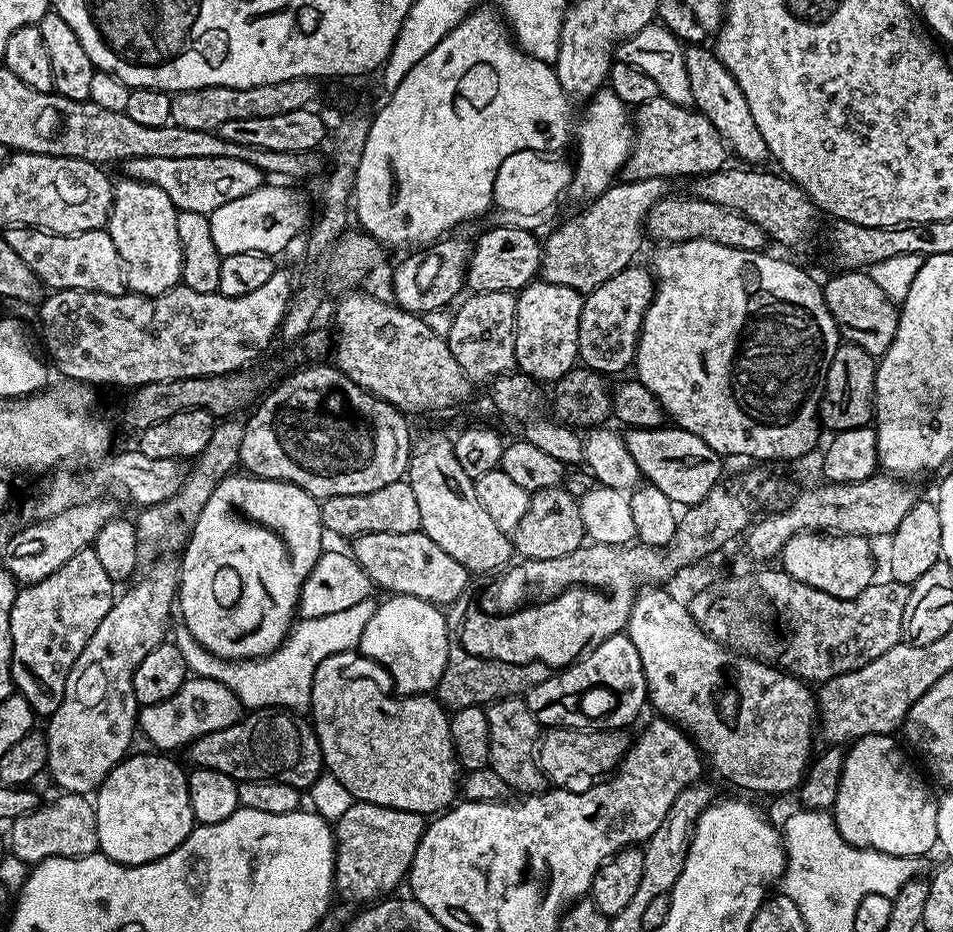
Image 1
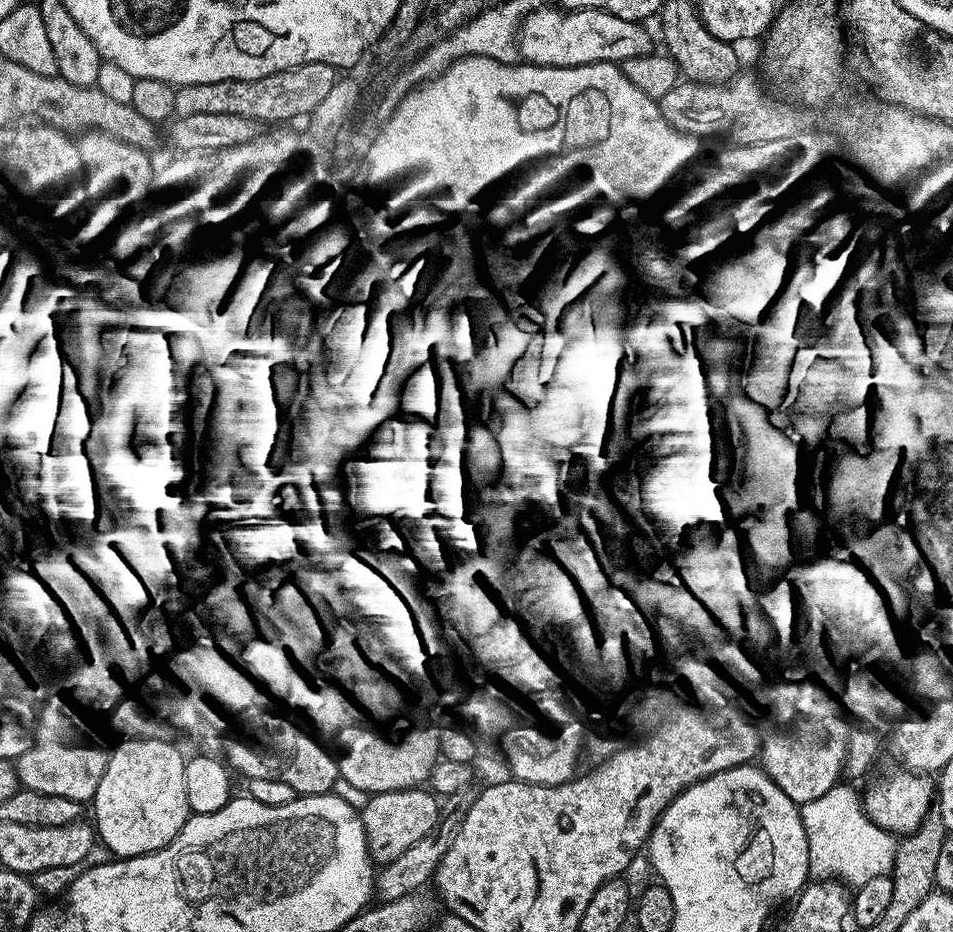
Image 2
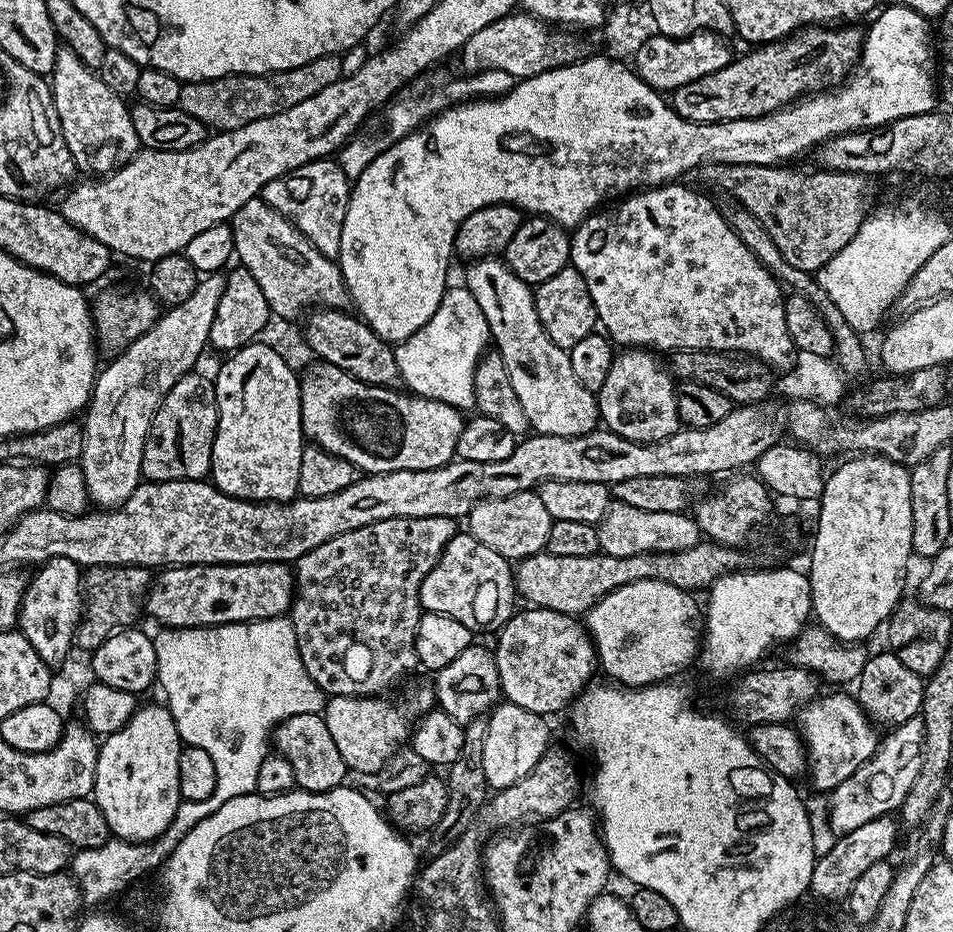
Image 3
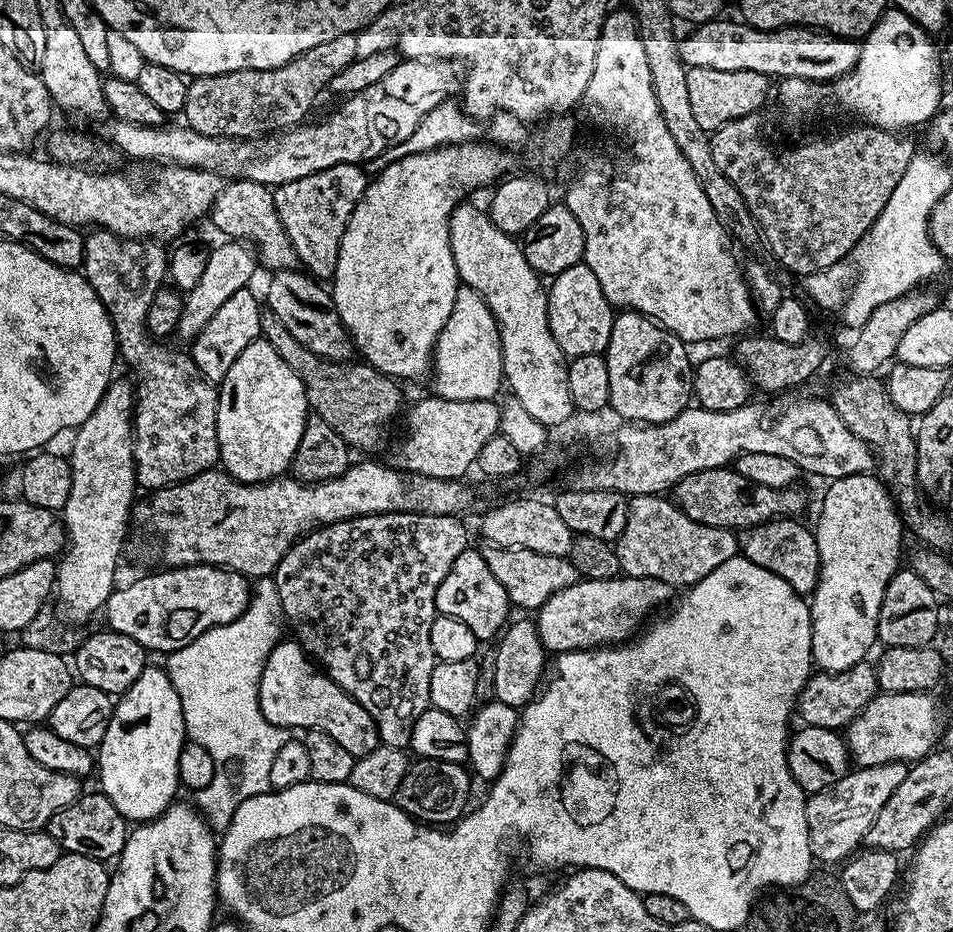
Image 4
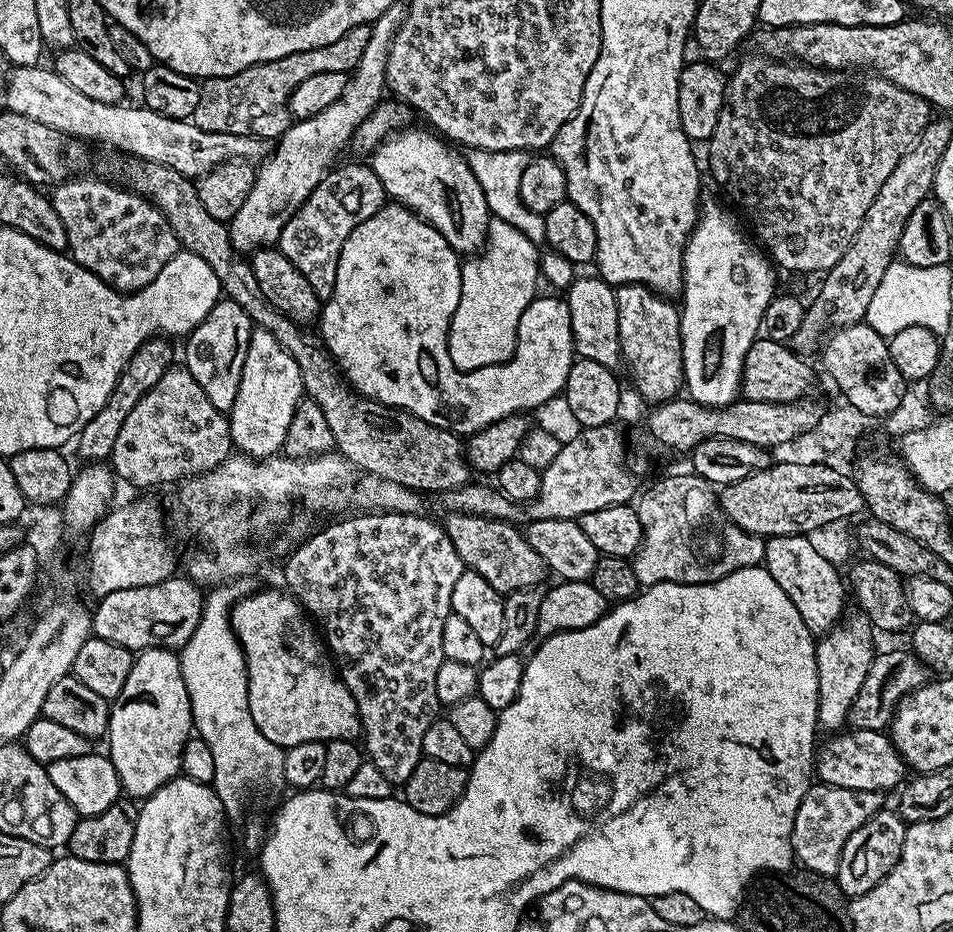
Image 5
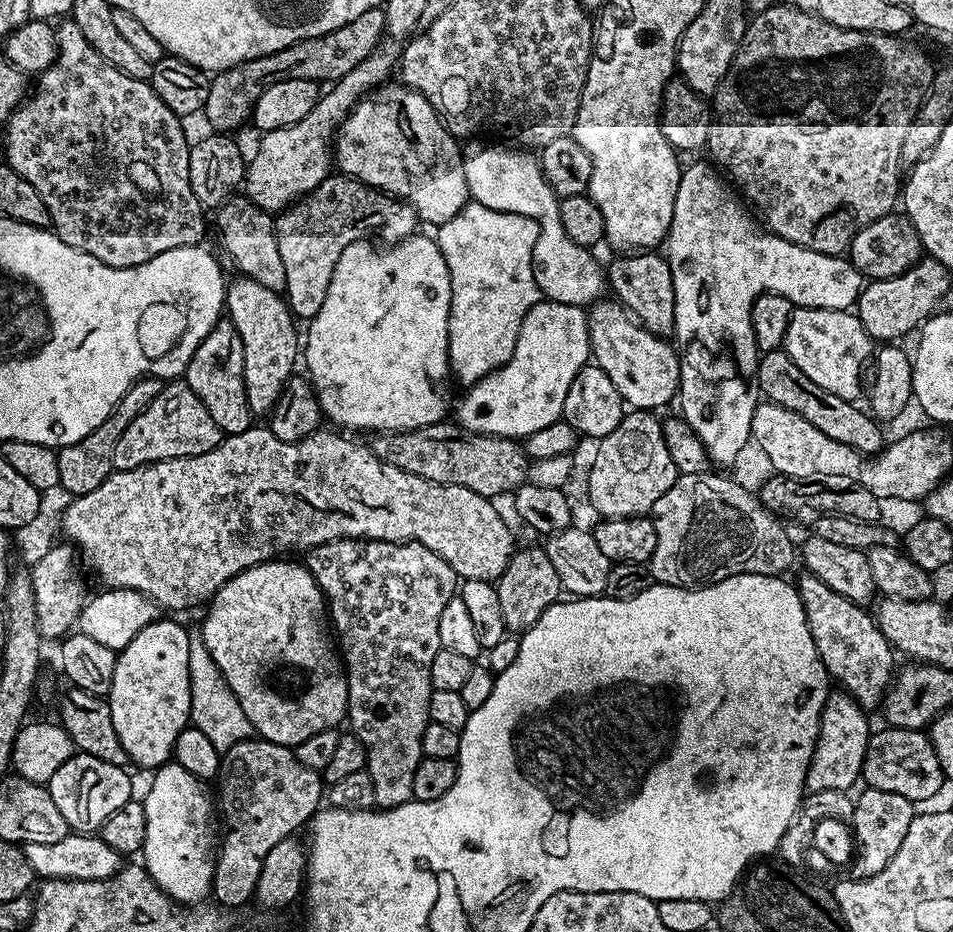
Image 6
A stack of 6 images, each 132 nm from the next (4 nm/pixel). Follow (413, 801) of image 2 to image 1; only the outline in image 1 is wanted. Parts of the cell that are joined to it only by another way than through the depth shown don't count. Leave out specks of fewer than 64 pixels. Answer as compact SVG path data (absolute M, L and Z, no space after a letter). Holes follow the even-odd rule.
M354 802L341 817L334 821L336 838L336 883L335 891L341 901L352 901L357 906L365 902L375 902L387 897L399 884L405 883L408 871L414 858L414 850L418 850L418 842L422 838L426 820L421 813L410 810L394 810L383 808L377 804Z

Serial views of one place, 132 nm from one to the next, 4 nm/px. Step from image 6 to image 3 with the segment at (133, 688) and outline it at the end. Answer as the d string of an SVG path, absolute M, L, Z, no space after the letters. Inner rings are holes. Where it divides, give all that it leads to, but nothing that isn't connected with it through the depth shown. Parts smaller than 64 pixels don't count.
M148 704L137 707L134 715L114 734L103 737L99 745L98 766L94 799L106 817L109 833L118 840L153 840L170 826L180 805L178 786L178 758L182 741L174 726L170 710L163 704Z

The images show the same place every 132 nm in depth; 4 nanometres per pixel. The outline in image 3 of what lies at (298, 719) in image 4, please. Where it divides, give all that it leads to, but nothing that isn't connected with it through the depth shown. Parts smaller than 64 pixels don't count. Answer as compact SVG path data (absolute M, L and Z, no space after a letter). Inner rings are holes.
M379 695L371 696L333 696L327 701L322 713L334 743L338 745L338 754L353 772L379 773L380 769L399 751L410 736L410 720L396 704L380 700Z

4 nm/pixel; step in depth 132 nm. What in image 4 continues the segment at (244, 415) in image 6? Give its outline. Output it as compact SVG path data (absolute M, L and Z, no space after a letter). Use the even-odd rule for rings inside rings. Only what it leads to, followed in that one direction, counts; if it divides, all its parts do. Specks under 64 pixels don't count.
M251 287L238 290L230 298L226 298L226 303L214 313L214 318L202 326L202 330L190 341L190 355L198 366L198 370L207 378L213 386L219 386L226 378L230 366L238 359L238 354L250 346L250 342L261 339L260 334L260 314L262 304L256 301L256 296L252 293Z

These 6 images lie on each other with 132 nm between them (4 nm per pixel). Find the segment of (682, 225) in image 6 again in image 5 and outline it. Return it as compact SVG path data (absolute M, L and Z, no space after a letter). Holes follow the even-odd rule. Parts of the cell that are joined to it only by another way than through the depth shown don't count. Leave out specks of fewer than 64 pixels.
M708 198L701 201L699 221L693 228L691 235L688 237L687 246L684 248L684 286L682 289L682 297L684 300L680 303L680 333L682 334L682 352L683 352L683 368L684 383L686 392L691 399L708 408L724 408L732 401L735 401L740 388L740 374L744 369L744 359L746 354L752 349L753 342L758 338L760 323L764 317L765 308L769 305L772 297L776 294L774 289L774 274L776 274L771 261L767 255L761 250L756 250L743 236L742 233L727 220L727 212L719 206L714 200Z

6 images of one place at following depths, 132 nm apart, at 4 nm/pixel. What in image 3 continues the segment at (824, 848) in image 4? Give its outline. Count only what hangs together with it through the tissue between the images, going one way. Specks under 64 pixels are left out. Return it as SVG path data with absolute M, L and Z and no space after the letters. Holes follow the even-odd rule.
M915 718L895 725L888 737L881 739L876 753L865 762L846 782L842 782L830 793L830 823L837 833L858 830L879 816L887 816L899 809L900 803L910 791L910 785L922 766L924 750L924 721Z

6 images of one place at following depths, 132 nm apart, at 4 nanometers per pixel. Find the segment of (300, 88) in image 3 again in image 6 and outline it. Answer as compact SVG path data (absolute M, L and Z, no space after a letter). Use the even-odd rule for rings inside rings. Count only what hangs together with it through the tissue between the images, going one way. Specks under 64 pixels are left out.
M383 7L366 10L354 22L346 22L338 30L330 34L322 34L318 38L310 38L298 42L294 46L286 46L286 50L278 50L269 56L254 58L250 62L242 62L224 72L217 72L211 77L212 85L210 94L206 94L203 119L206 118L213 124L215 131L220 134L235 133L235 128L240 128L249 123L252 107L258 102L262 90L274 82L282 82L290 78L306 78L317 82L335 82L341 80L358 62L376 51L385 39Z

